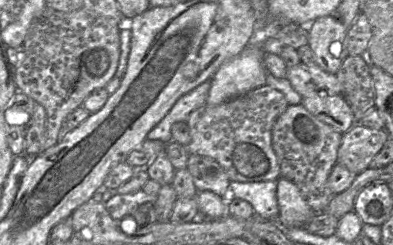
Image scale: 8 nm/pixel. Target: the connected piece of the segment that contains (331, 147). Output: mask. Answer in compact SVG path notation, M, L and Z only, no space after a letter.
M289 105L277 118L272 128L272 148L280 166L280 177L293 182L315 213L323 213L334 197L326 183L337 163L342 135L330 125L320 121L306 108Z

